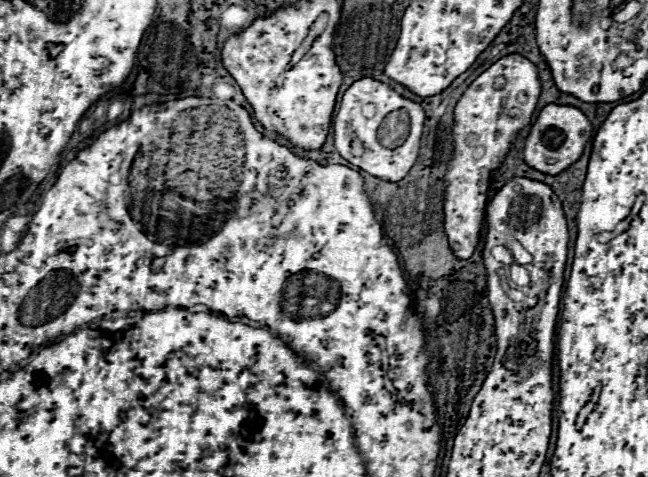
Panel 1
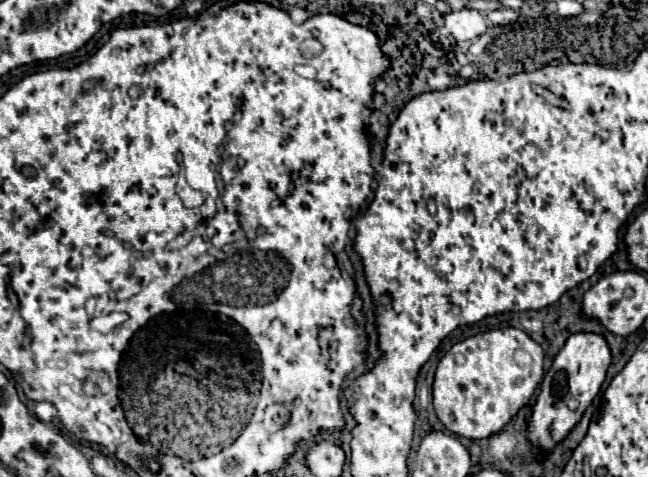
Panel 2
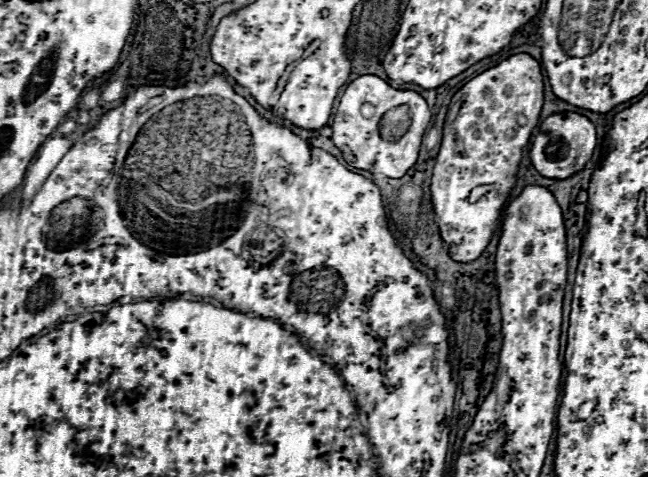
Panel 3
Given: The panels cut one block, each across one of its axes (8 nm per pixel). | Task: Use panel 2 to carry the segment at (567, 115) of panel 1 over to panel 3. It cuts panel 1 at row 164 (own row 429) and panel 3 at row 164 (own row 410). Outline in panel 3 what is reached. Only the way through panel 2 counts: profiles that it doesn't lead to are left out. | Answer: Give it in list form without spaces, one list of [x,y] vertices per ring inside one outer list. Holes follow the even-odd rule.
[[[576,112],[550,114],[546,120],[540,122],[538,134],[534,136],[534,142],[530,148],[530,160],[542,176],[564,180],[584,168],[594,148],[596,148],[596,128],[586,116]]]

